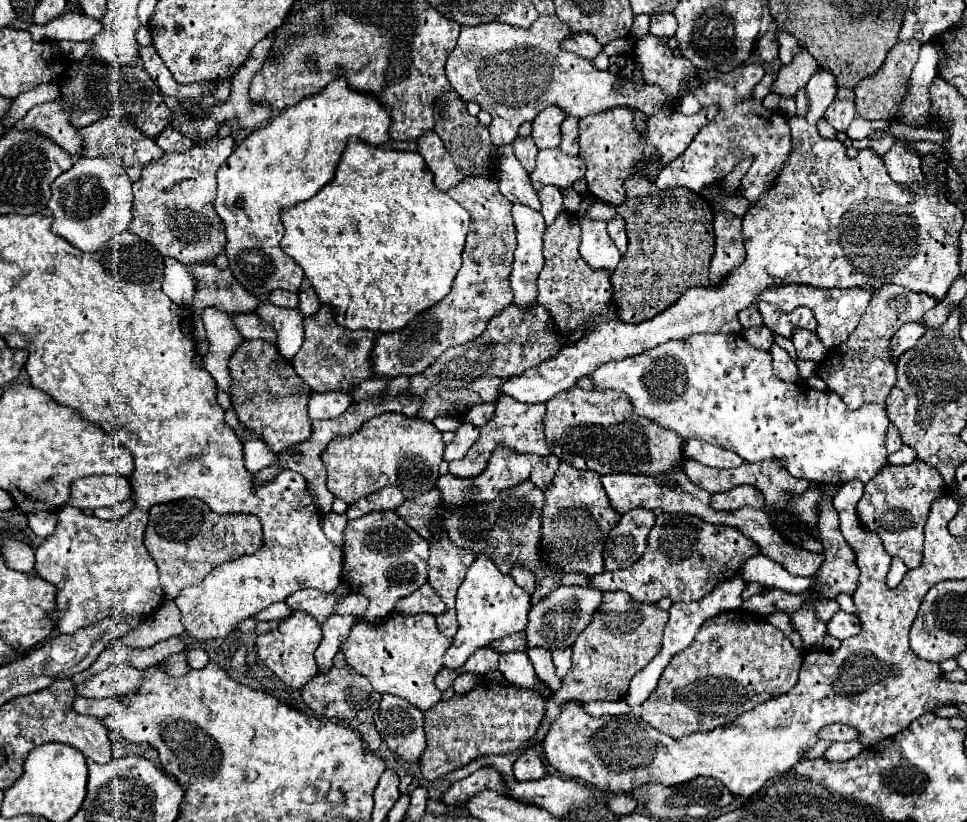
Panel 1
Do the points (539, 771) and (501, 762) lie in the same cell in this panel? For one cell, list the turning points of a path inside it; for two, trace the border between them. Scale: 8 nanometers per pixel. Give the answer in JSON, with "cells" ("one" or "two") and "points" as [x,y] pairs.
{"cells":"two","points":[[514,776],[513,765],[517,761],[517,757],[525,749],[529,749],[529,747],[535,748],[540,755]]}

